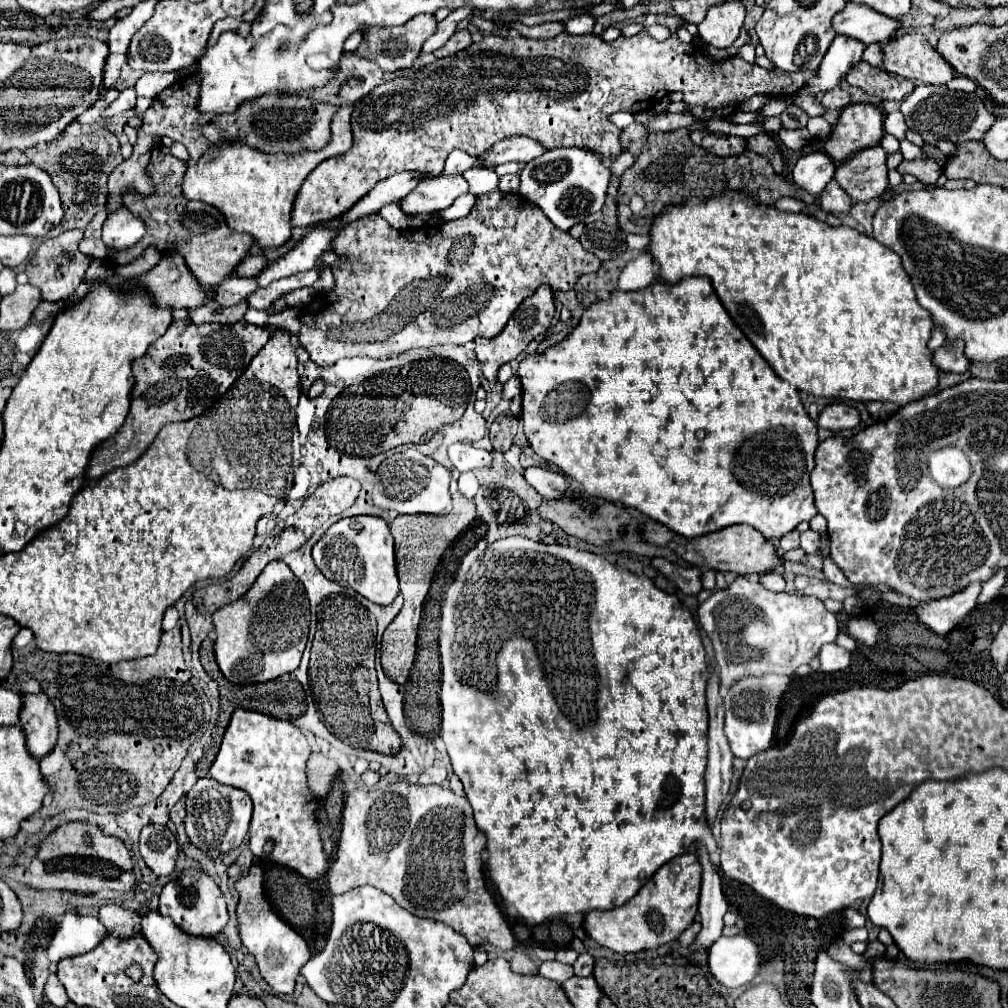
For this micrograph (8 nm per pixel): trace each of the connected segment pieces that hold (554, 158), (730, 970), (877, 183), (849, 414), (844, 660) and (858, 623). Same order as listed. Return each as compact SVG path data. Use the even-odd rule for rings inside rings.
M554 148L546 154L530 160L524 170L520 172L520 194L528 198L530 202L538 204L544 214L562 230L570 230L574 224L580 224L588 214L598 212L608 196L608 184L610 184L610 168L602 162L600 154L588 148Z
M744 934L722 936L708 950L708 970L728 990L752 982L758 968L758 946Z
M882 146L860 150L836 168L834 180L852 198L852 202L868 202L882 196L888 188L886 152Z
M830 404L818 416L818 426L834 432L856 428L858 424L860 424L860 414L856 408L848 404Z
M824 644L820 648L818 660L820 660L820 668L824 672L838 672L838 670L846 670L850 666L850 652L846 652L844 648L836 646L836 644Z
M852 618L848 622L846 634L852 636L856 642L872 648L878 640L878 624L872 618Z

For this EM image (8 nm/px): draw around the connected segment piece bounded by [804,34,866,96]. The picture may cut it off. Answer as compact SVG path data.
M838 34L832 40L830 50L824 56L816 74L804 84L804 90L818 96L822 92L836 88L840 80L848 74L848 70L860 62L864 48L866 46L862 42L856 42L854 38L844 38Z

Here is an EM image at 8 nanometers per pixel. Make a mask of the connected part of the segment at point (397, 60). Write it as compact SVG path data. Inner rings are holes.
M418 14L408 24L394 26L394 28L372 26L372 28L366 28L364 30L364 40L358 46L356 54L362 56L362 58L370 58L384 72L396 72L396 70L402 70L402 68L410 68L414 64L414 60L420 54L420 48L422 48L424 40L428 36L432 36L434 32L436 32L436 18L432 14Z

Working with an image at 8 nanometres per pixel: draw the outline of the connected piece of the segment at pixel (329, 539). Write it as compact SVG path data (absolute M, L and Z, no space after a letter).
M350 516L332 524L312 548L314 564L328 580L348 586L374 604L390 604L398 594L394 540L388 522L378 516Z

